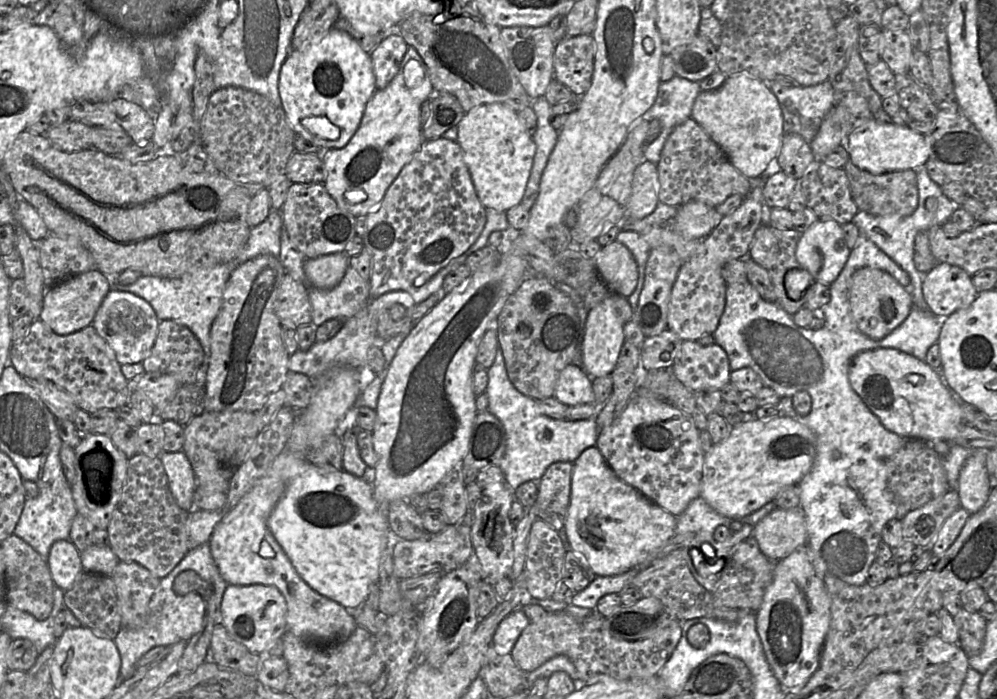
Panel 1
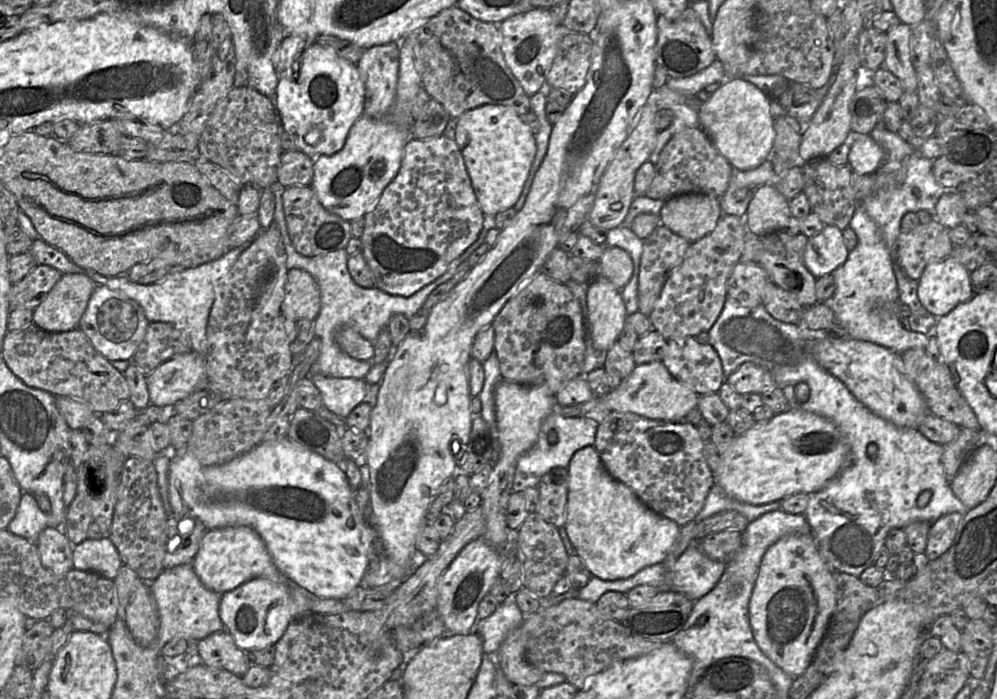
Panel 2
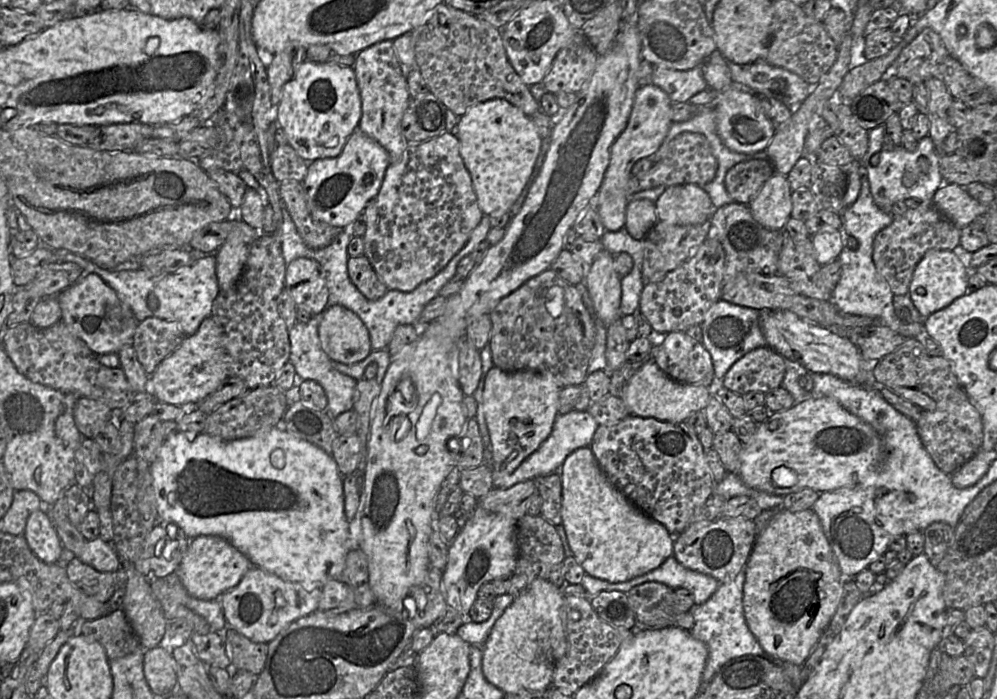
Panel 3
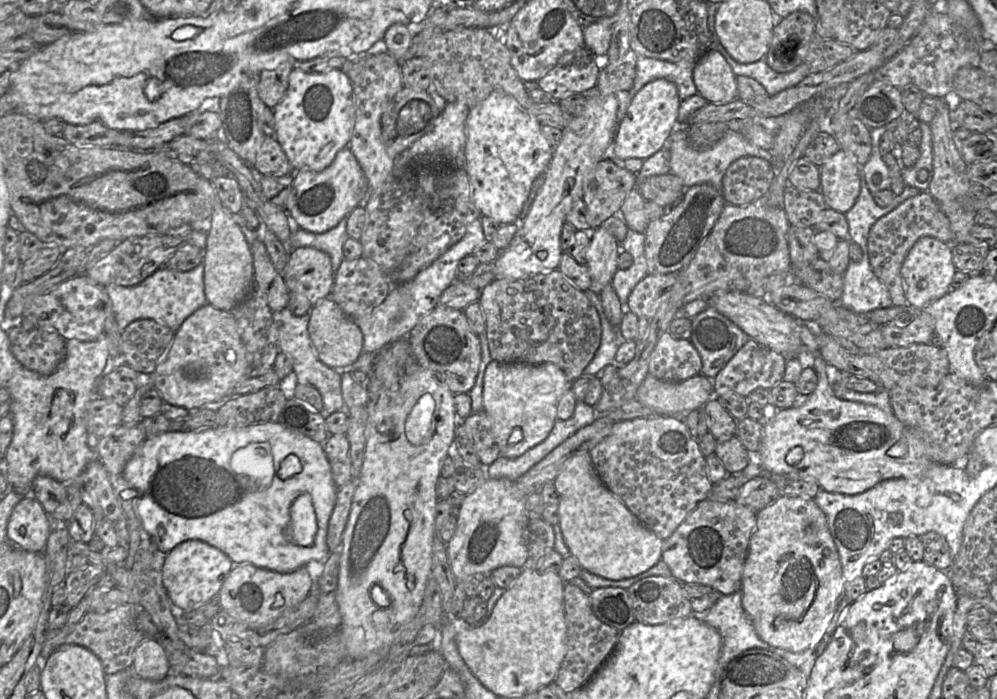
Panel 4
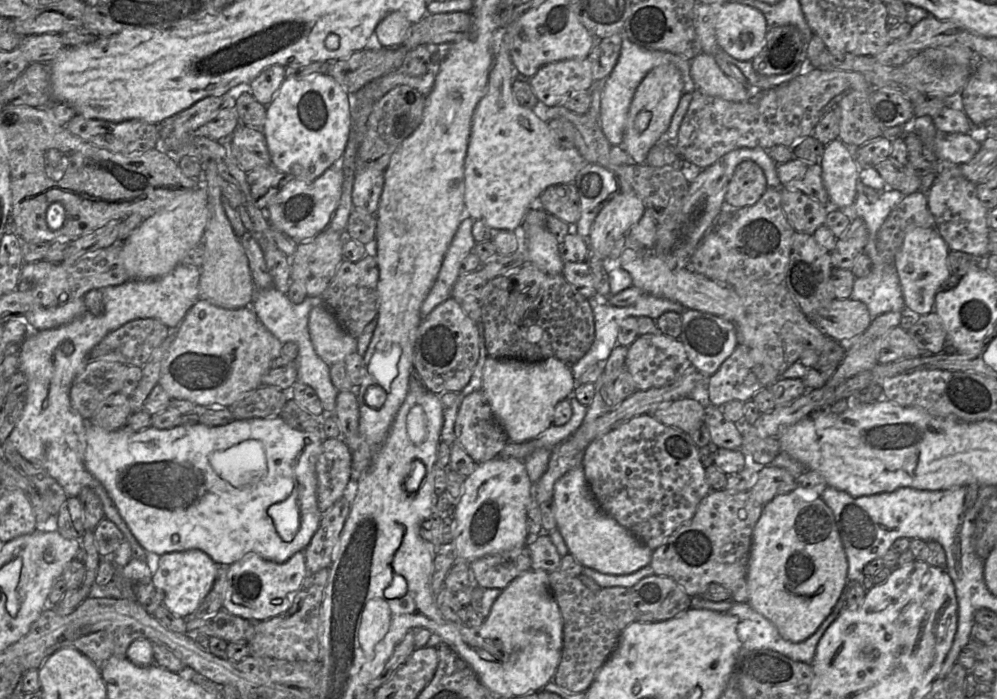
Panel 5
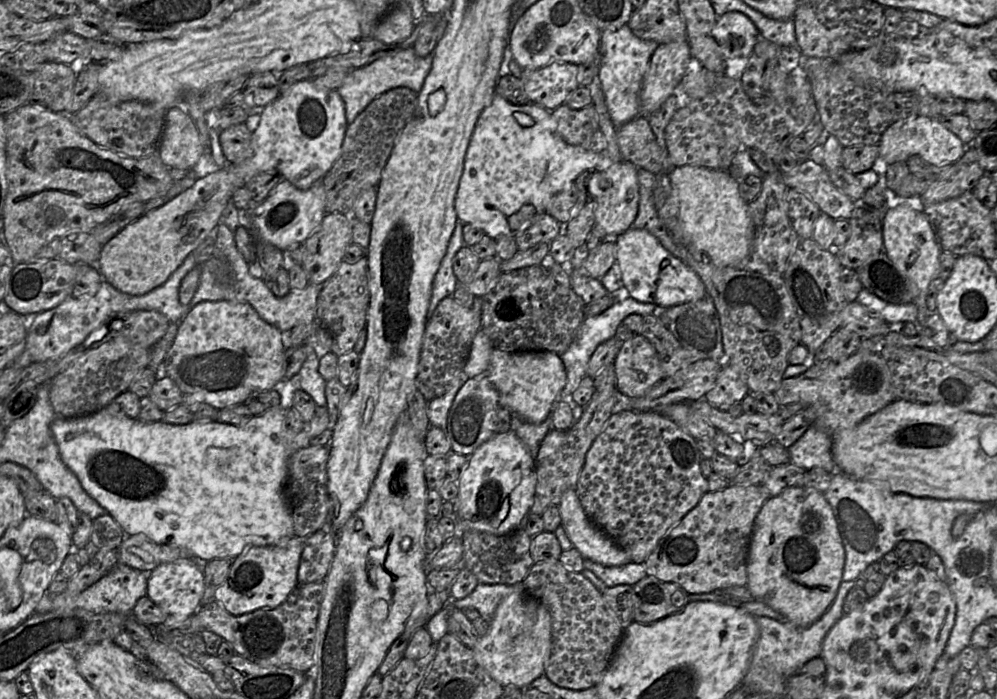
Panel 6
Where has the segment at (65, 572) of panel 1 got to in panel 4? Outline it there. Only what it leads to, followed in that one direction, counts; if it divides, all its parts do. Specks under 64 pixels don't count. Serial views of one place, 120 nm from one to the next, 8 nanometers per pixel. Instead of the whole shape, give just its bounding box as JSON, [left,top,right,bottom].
[7,495,49,552]

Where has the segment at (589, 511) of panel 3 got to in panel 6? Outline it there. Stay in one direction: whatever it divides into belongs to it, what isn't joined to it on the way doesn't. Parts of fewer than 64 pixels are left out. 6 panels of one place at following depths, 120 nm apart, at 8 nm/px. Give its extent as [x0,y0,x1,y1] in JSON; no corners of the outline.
[558,489,632,566]

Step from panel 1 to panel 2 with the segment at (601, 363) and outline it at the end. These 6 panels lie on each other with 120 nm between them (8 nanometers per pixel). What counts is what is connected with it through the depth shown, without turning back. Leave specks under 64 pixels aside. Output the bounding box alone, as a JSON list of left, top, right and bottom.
[586,276,628,352]

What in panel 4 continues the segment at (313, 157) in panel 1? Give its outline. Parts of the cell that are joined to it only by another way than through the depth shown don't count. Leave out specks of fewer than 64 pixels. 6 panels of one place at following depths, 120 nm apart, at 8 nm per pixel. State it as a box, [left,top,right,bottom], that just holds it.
[254,136,295,175]

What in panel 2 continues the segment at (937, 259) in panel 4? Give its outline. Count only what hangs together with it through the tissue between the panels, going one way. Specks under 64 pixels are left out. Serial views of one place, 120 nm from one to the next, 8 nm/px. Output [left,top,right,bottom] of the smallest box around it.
[918,256,975,318]

